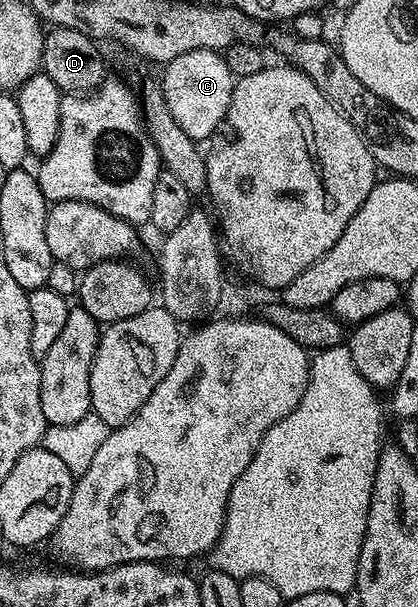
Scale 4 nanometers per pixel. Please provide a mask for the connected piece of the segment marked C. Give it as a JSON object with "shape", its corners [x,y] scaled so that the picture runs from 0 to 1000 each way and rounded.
{"shape":[[[493,79],[457,82],[447,89],[428,89],[428,96],[392,107],[388,119],[395,120],[380,130],[380,143],[400,168],[400,181],[409,181],[419,201],[428,201],[438,221],[447,221],[459,231],[498,232],[536,206],[538,189],[553,175],[562,129],[536,91]]]}

